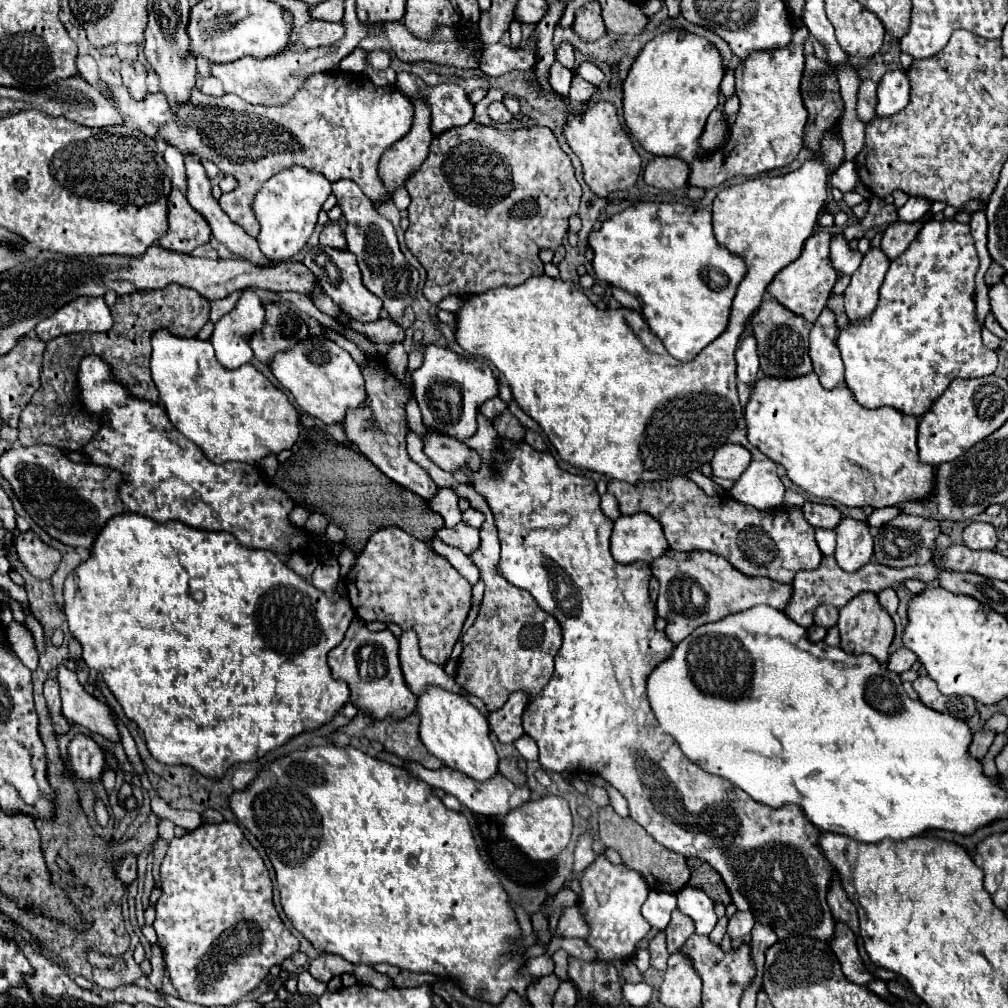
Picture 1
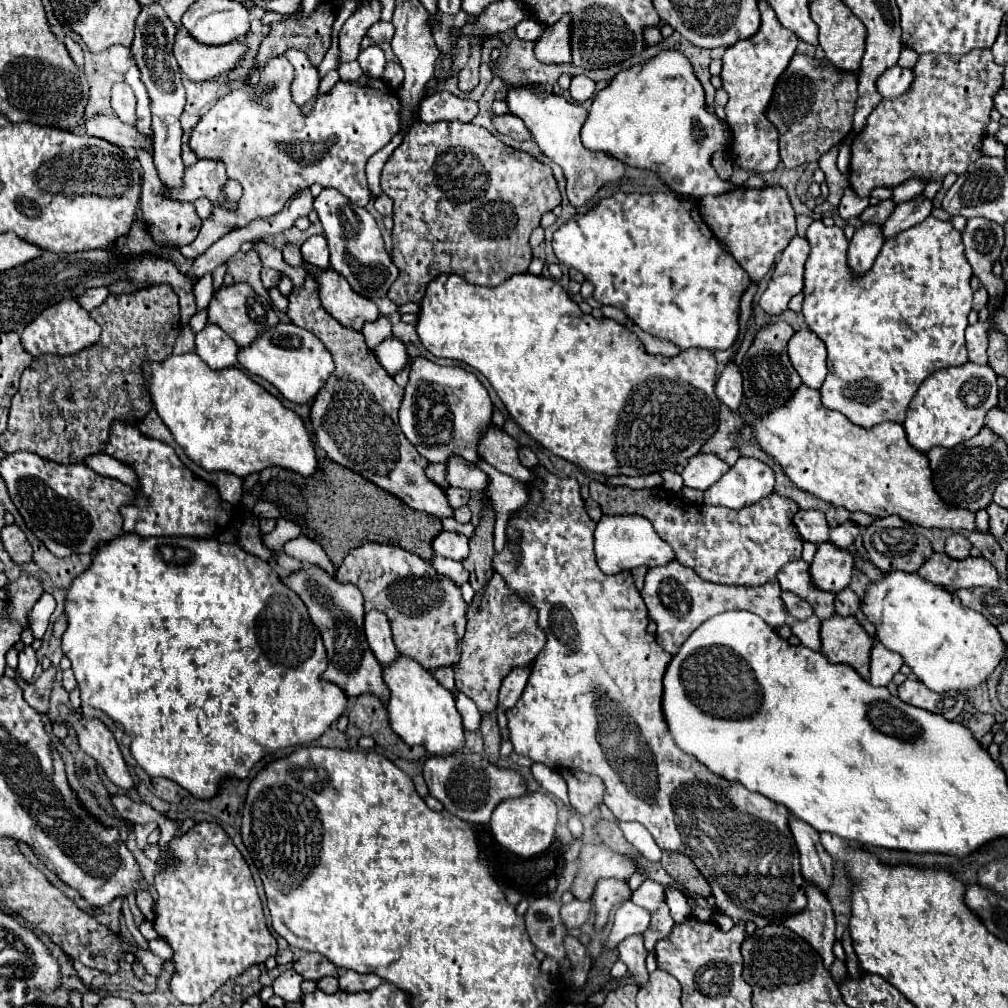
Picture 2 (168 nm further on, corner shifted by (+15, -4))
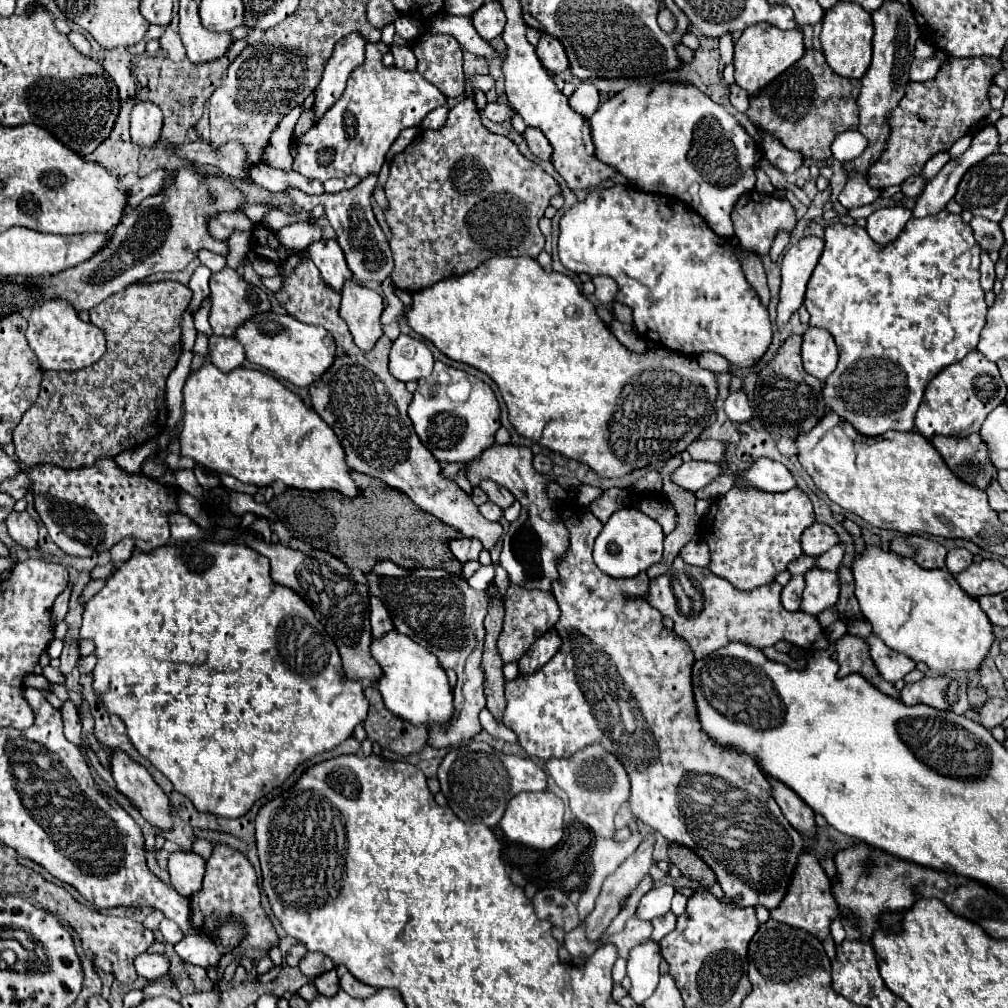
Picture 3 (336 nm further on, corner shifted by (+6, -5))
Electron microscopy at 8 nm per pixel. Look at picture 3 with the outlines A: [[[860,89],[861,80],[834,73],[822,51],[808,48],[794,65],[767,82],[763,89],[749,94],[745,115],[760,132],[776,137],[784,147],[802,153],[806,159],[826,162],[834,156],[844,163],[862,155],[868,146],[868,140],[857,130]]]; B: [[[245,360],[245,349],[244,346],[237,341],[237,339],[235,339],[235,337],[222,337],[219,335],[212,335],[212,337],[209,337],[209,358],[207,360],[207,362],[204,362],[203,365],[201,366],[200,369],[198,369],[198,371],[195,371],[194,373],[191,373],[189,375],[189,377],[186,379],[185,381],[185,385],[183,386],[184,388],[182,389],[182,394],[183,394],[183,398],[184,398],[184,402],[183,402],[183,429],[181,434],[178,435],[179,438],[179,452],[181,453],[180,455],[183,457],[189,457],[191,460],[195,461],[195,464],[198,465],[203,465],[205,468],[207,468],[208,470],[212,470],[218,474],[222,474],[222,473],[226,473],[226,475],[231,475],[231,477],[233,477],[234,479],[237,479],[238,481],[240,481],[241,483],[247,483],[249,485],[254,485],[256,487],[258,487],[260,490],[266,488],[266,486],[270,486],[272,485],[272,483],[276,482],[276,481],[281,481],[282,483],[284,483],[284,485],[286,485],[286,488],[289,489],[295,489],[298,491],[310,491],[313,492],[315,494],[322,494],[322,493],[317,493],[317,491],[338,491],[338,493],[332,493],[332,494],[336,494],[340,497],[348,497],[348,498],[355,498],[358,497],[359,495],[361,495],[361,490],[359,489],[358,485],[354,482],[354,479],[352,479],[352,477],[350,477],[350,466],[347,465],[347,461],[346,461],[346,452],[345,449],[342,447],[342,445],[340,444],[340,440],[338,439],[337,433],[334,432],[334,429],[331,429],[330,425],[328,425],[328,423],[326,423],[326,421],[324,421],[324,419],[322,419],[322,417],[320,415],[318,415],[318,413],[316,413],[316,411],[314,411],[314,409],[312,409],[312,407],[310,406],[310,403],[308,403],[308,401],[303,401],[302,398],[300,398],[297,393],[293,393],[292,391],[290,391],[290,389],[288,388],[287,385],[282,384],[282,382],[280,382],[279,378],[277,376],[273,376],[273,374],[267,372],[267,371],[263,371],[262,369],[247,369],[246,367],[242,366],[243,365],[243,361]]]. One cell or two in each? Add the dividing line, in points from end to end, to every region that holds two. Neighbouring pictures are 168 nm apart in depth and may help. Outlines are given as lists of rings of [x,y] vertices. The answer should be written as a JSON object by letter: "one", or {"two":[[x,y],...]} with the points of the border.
{"A":{"two":[[856,130],[843,130],[833,139],[830,147],[832,155]]},"B":{"two":[[208,360],[224,372],[241,366]]}}

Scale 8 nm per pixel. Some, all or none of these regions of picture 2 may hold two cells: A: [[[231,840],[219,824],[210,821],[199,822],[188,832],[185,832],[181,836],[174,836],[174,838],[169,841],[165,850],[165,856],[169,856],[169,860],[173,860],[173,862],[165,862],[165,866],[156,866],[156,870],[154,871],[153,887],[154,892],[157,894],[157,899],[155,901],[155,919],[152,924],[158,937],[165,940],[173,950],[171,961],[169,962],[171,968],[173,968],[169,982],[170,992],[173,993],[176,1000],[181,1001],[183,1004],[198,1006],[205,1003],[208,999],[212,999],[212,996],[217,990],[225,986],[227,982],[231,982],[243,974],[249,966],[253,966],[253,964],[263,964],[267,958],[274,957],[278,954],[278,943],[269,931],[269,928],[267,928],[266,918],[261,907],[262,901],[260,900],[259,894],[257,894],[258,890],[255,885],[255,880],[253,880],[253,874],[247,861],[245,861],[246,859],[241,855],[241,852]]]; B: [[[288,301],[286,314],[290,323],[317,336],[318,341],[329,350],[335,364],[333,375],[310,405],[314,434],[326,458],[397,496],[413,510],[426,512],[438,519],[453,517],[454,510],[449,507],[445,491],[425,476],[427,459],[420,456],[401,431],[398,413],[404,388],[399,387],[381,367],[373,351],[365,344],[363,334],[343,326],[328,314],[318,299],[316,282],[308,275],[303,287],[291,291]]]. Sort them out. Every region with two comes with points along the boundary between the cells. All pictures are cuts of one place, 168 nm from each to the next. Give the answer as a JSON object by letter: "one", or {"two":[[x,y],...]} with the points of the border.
{"A":"one","B":"one"}

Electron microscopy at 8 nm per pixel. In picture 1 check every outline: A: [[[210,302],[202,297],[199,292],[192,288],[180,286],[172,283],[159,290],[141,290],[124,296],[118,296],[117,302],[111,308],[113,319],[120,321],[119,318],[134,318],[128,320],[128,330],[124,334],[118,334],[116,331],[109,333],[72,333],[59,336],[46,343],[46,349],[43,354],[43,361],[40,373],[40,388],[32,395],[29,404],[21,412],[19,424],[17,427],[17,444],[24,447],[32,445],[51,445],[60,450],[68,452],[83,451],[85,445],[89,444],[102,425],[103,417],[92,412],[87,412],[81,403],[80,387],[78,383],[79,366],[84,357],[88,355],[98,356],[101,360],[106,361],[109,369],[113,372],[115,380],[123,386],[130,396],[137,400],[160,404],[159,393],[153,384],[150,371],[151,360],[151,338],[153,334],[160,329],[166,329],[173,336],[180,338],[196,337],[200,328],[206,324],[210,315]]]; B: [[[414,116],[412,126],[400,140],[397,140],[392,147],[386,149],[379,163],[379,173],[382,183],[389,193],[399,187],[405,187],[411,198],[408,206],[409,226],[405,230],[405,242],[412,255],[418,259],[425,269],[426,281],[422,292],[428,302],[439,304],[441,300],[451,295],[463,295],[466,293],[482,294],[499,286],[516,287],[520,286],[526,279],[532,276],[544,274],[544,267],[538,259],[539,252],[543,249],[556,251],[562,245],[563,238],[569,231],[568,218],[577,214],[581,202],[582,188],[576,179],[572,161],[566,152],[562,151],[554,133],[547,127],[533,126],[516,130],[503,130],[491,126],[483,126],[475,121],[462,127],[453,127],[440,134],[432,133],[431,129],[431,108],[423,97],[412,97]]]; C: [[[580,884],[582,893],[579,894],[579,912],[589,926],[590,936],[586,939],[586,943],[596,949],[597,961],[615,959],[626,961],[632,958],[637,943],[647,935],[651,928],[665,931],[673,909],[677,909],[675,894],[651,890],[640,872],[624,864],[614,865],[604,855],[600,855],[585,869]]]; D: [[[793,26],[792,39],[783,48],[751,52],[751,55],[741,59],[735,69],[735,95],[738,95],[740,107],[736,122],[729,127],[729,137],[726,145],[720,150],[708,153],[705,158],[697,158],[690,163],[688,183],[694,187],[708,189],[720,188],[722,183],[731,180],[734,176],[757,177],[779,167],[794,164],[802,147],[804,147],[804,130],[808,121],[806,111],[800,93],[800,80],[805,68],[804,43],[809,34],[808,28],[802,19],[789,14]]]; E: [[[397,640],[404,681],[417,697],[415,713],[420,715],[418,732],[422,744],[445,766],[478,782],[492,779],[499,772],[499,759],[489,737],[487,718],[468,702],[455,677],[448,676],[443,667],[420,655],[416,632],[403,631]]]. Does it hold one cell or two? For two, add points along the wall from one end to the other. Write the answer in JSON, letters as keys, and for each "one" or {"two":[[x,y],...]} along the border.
{"A":"one","B":{"two":[[434,134],[426,157],[406,179],[405,186]]},"C":{"two":[[651,891],[647,894],[639,910],[651,927]]},"D":"one","E":{"two":[[461,692],[449,691],[441,686],[429,684],[417,697]]}}

